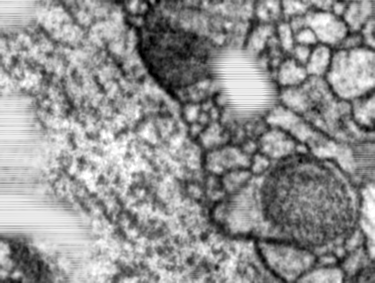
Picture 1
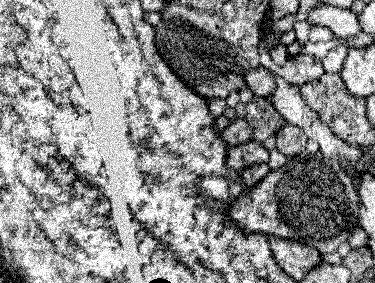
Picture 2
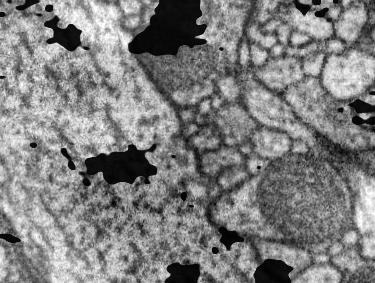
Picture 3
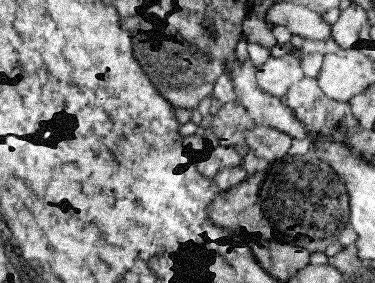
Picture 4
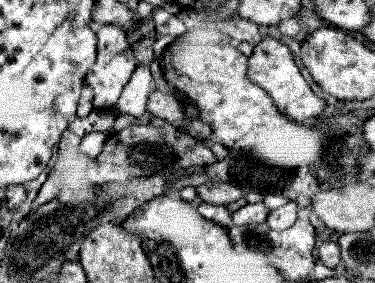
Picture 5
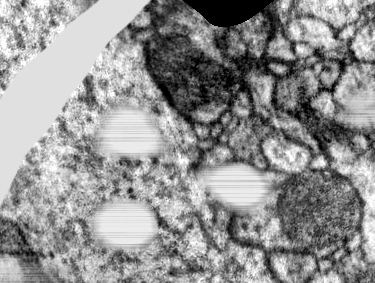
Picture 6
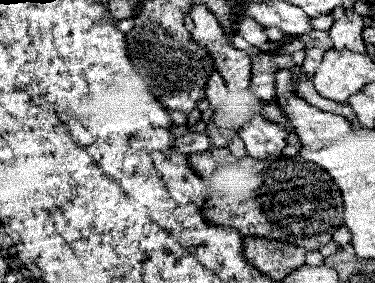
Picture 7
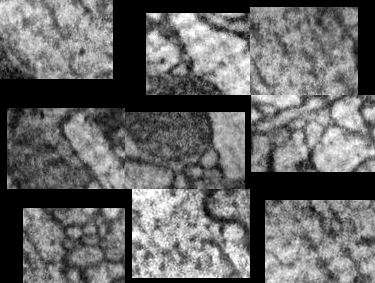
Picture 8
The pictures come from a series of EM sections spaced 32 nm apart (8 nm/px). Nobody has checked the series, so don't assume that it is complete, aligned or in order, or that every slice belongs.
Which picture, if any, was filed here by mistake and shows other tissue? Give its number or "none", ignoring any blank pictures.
5

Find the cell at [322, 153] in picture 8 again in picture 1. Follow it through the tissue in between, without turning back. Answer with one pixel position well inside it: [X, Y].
[355, 73]

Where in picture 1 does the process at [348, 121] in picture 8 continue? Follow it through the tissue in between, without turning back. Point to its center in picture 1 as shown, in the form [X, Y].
[359, 10]

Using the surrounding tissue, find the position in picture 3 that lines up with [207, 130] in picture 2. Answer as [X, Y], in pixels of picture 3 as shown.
[181, 135]

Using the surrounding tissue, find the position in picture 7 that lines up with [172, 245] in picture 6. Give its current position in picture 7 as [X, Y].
[149, 230]

